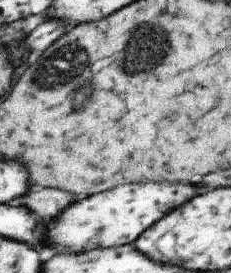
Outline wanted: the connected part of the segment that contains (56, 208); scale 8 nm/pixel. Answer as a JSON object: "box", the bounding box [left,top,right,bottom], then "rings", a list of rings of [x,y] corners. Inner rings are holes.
{"box":[23,188,73,220],"rings":[[[29,188],[29,192],[23,196],[23,204],[37,216],[43,220],[51,220],[53,216],[57,216],[64,208],[73,202],[71,194],[61,192],[61,190],[33,190]]]}

